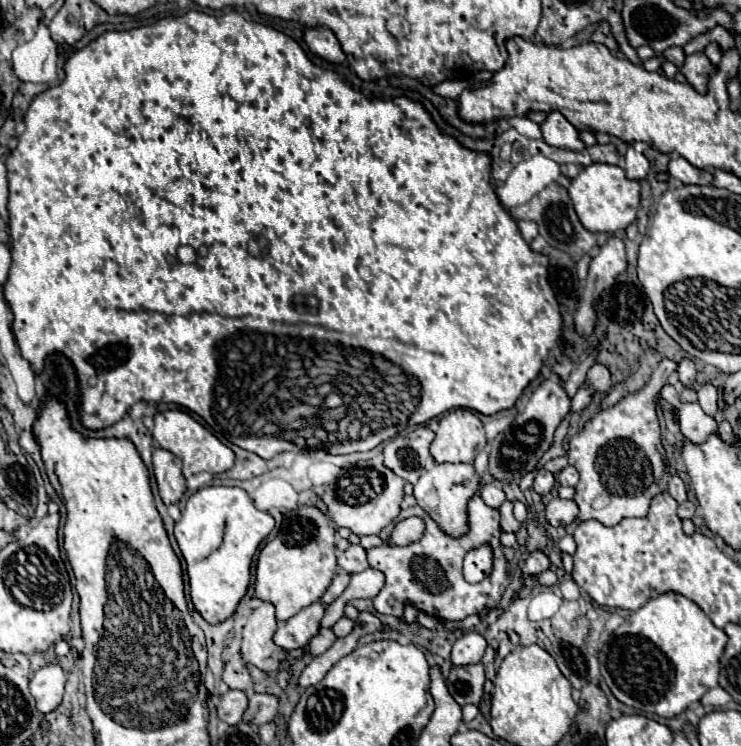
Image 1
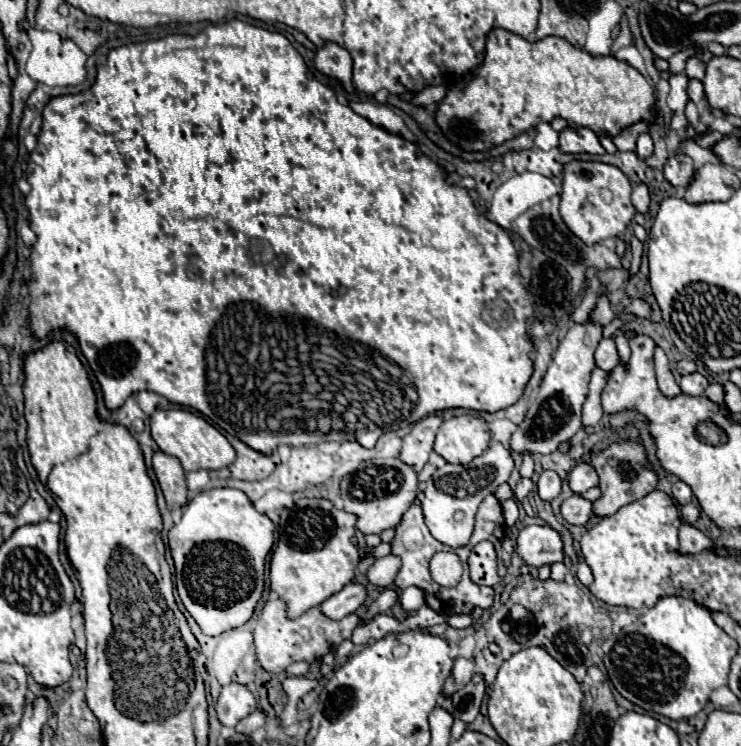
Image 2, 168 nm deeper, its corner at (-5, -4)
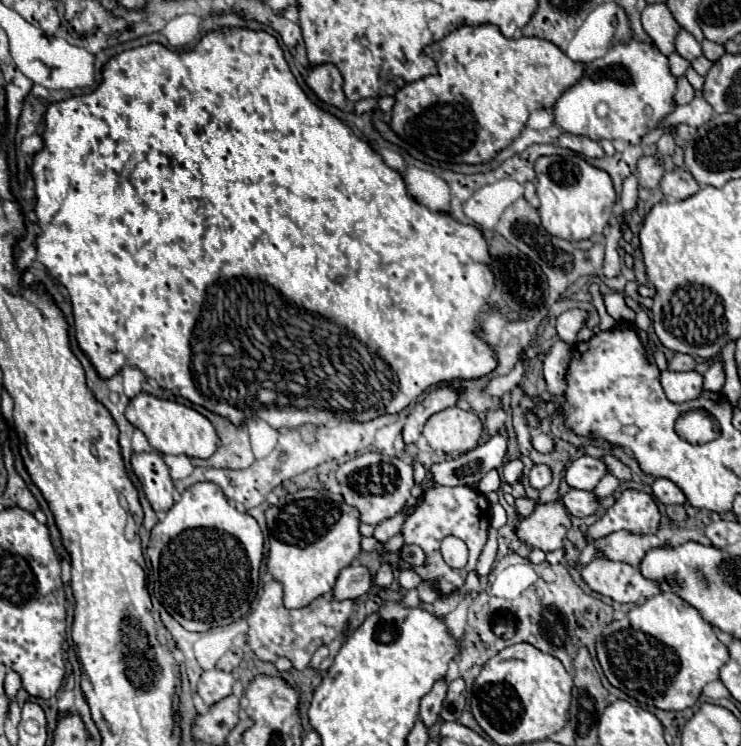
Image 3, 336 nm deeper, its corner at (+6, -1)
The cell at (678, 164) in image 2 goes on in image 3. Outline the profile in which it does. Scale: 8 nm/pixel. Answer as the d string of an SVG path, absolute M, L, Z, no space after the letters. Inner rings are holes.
M643 156L637 162L637 180L639 180L641 188L647 188L647 190L657 188L657 184L663 178L663 172L665 172L663 166L653 156Z

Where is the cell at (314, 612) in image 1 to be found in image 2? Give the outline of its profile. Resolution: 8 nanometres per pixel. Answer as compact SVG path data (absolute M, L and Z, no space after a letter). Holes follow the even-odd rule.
M348 583L342 591L334 593L332 597L328 597L320 605L320 611L326 617L338 621L338 619L354 613L364 603L364 599L366 599L366 589L362 585L358 585L358 583Z

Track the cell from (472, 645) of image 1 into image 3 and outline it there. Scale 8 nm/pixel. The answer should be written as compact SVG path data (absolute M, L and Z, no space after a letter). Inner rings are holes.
M439 680L431 688L431 692L421 700L419 718L423 720L423 724L427 728L431 728L439 720L439 712L441 712L441 704L445 700L445 694L447 694L447 682L445 680Z

